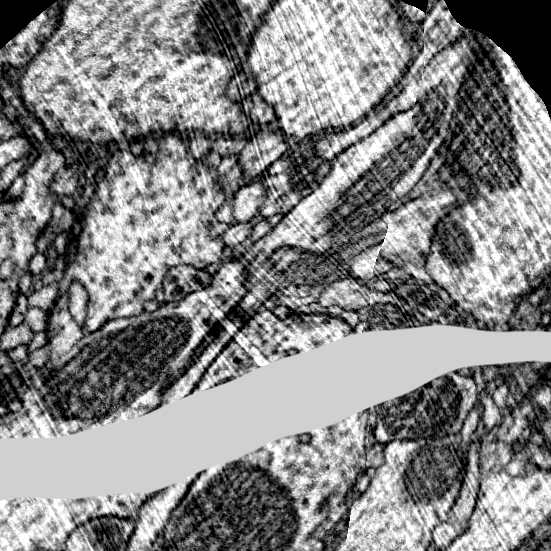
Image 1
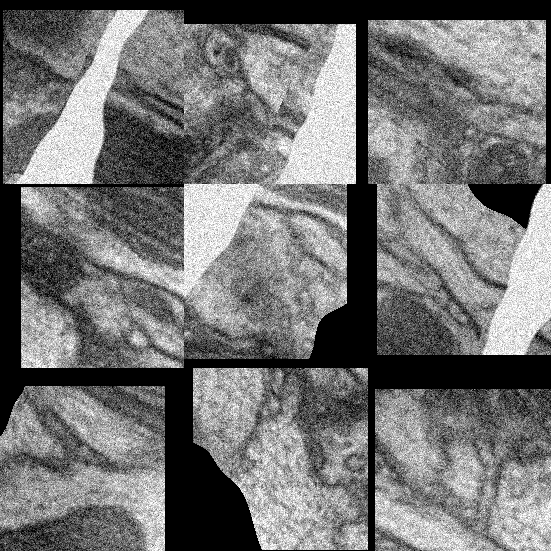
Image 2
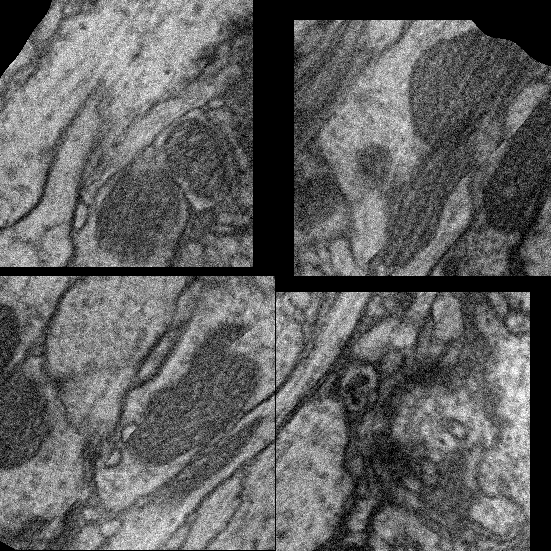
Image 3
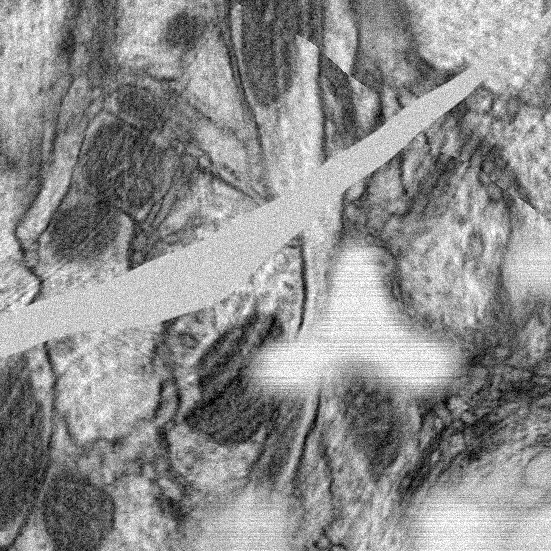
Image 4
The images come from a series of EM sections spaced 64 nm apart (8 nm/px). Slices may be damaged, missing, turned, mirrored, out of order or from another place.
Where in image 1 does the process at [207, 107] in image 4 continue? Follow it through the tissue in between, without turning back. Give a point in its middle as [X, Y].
[398, 240]

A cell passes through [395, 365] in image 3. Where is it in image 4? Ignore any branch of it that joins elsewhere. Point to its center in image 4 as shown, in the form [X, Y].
[377, 219]

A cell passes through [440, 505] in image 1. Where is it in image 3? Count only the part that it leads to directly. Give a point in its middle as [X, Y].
[133, 223]

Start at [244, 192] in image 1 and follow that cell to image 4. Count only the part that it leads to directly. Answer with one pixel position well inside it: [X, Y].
[385, 186]

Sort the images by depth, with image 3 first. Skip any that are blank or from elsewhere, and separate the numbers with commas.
3, 2, 4, 1

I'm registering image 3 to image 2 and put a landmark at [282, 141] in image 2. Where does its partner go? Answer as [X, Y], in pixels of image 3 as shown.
[383, 526]

